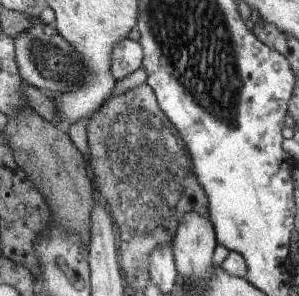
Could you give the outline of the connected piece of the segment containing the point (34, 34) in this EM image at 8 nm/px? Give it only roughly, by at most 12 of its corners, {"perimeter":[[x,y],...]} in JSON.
{"perimeter":[[57,27],[16,39],[25,83],[57,95],[90,77]]}

